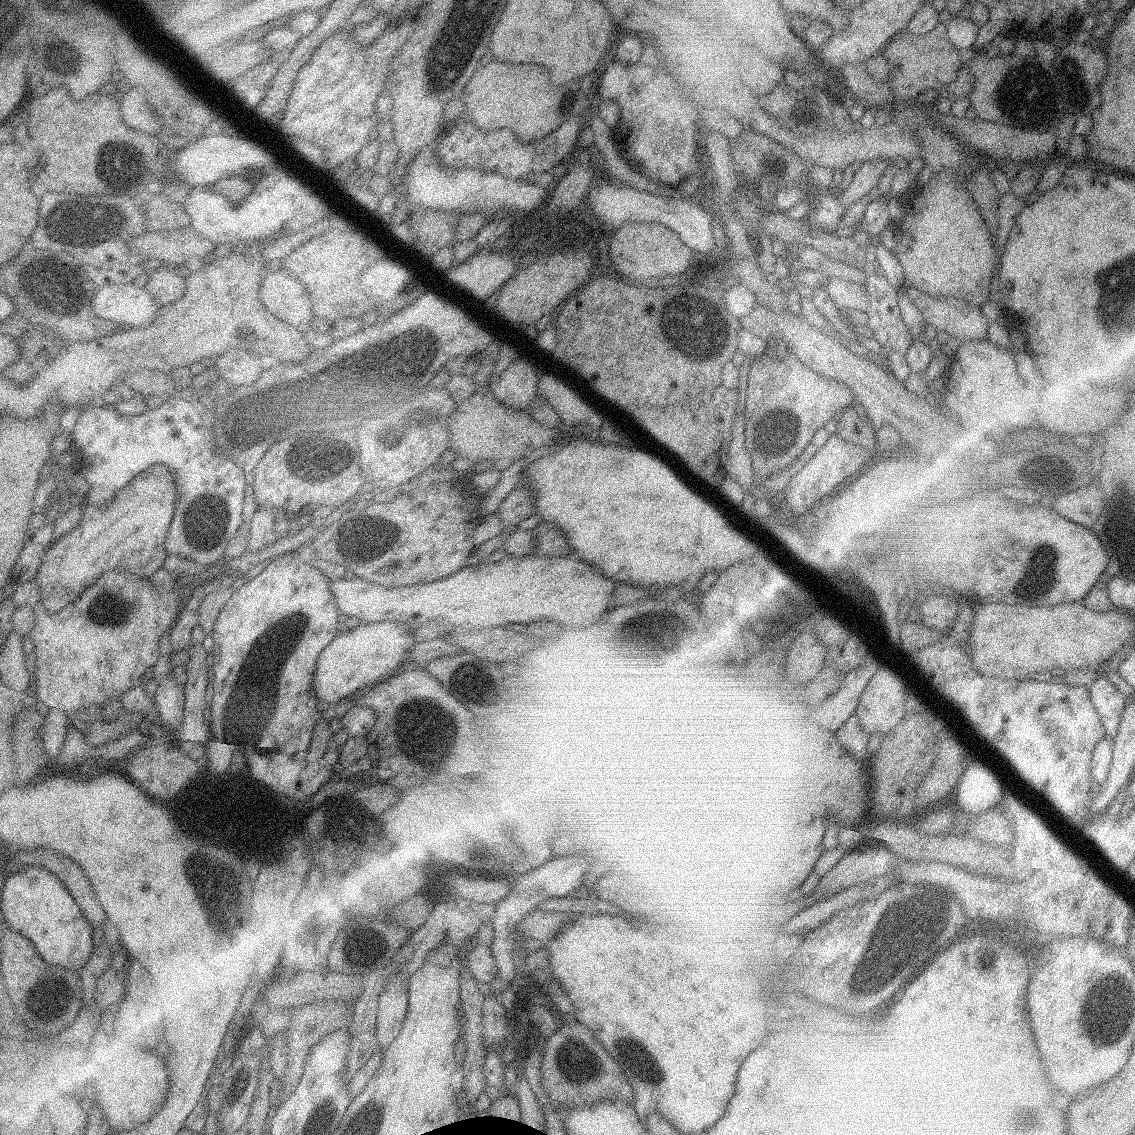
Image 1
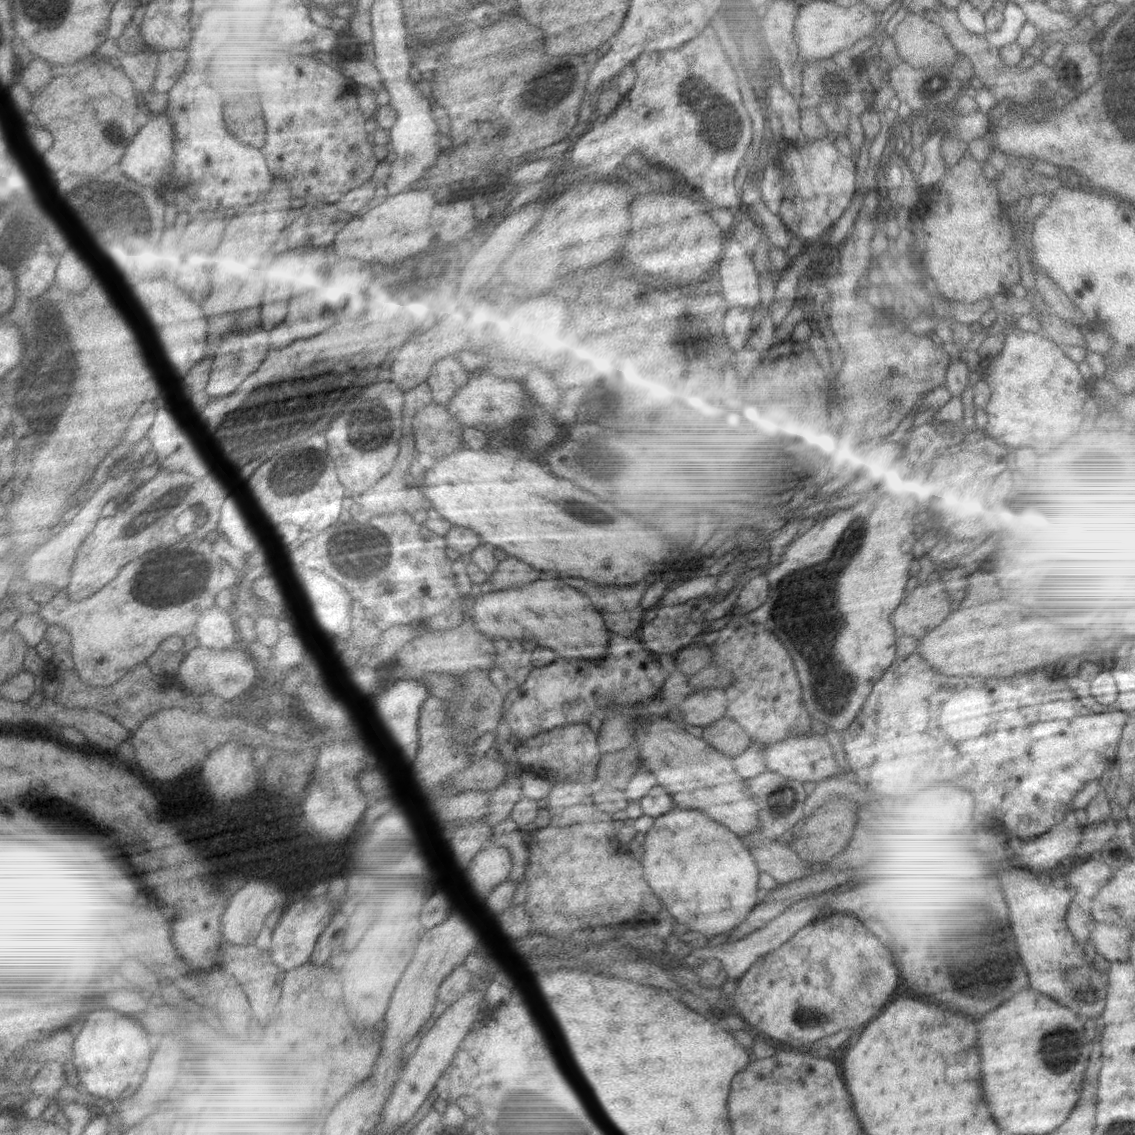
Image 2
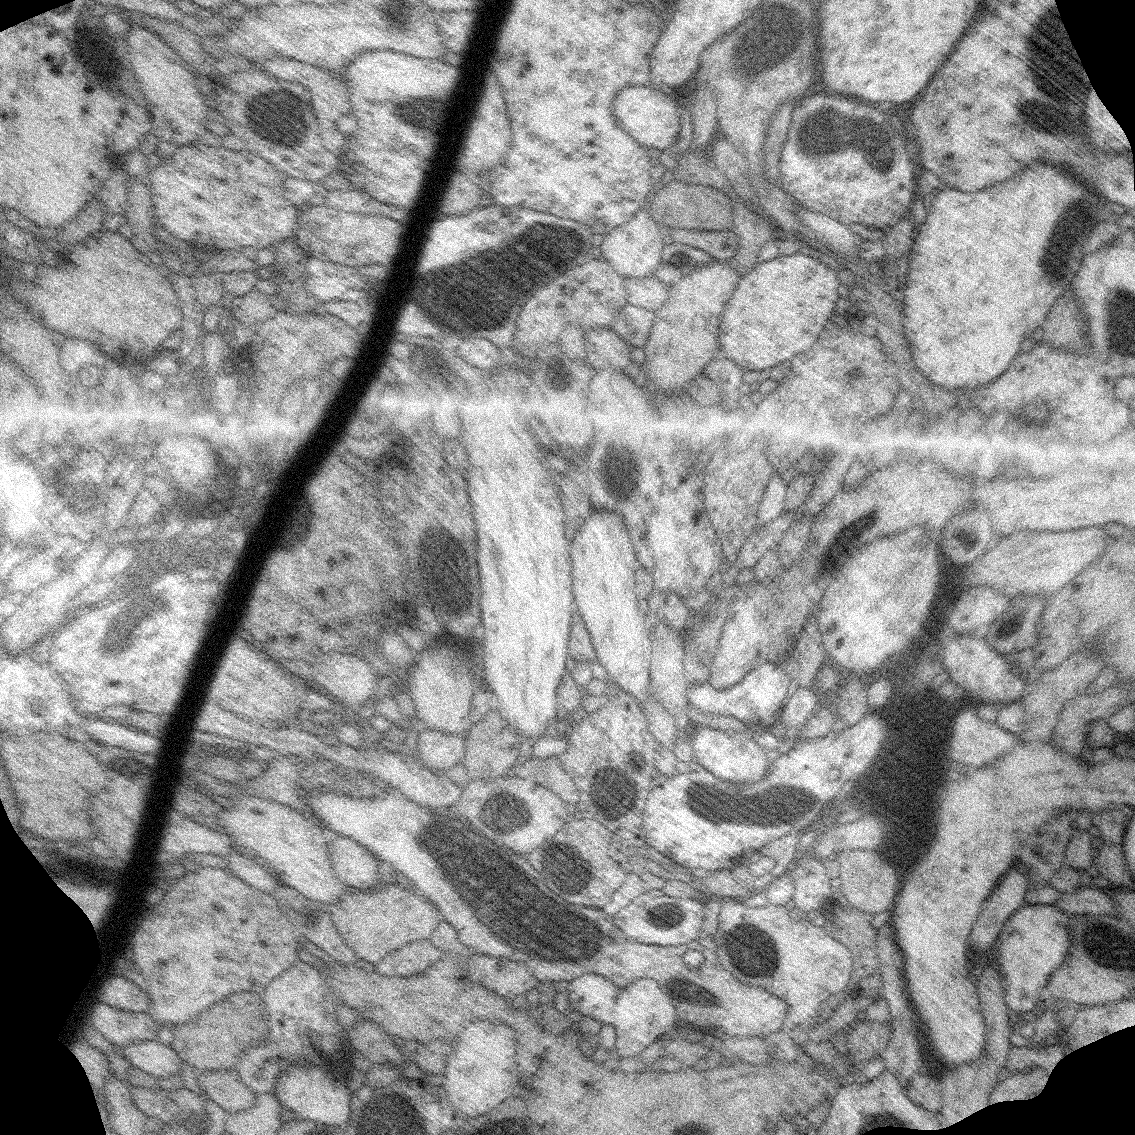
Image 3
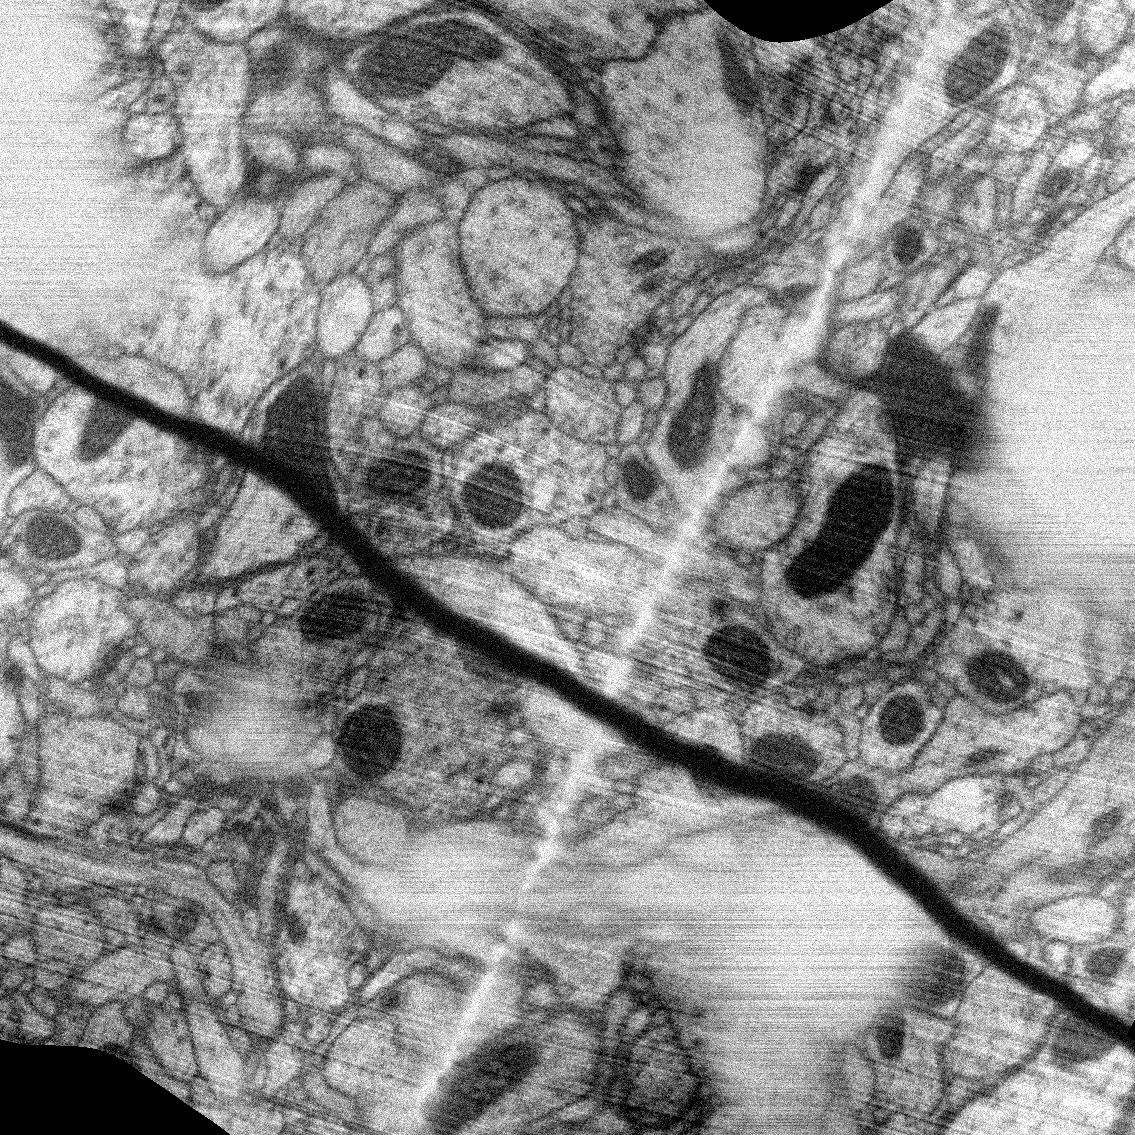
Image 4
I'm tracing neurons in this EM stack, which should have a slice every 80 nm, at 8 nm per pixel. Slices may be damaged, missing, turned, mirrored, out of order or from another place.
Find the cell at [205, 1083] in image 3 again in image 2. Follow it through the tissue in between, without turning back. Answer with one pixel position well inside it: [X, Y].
[170, 64]

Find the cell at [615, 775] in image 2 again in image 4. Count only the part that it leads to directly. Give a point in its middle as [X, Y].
[480, 387]

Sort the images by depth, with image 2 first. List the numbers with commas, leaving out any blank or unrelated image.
2, 3, 4, 1

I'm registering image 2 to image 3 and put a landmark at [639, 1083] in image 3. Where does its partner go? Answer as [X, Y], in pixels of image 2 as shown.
[123, 418]

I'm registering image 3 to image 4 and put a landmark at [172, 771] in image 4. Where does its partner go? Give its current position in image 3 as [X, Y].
[180, 378]

